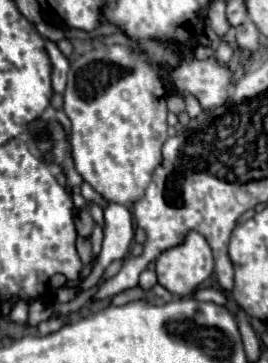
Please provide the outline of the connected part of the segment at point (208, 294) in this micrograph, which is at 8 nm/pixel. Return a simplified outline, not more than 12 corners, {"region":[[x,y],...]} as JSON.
{"region":[[213,288],[198,290],[193,298],[218,305],[227,302],[223,292]]}

